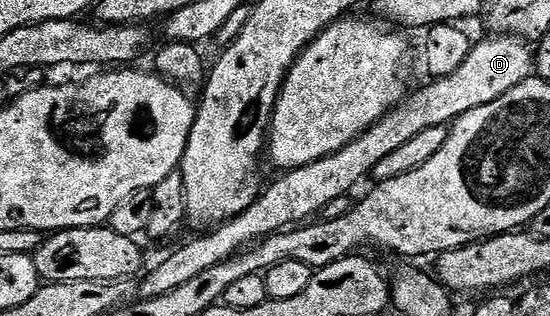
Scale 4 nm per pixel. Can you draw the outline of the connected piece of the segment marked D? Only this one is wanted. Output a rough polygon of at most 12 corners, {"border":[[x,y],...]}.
{"border":[[522,37],[474,43],[341,150],[282,173],[241,215],[169,255],[160,297],[354,193],[385,154],[534,73]]}

